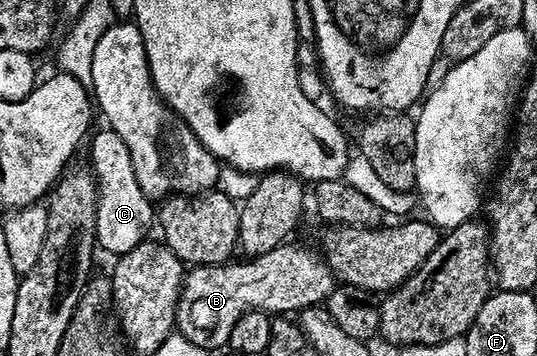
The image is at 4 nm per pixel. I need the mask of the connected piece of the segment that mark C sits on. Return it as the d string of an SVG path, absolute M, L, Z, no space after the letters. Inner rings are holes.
M108 126L102 129L102 132L94 131L88 141L88 163L91 165L93 179L97 182L97 244L100 251L102 248L118 257L150 235L149 227L155 224L155 208L149 205L152 204L150 197L143 194L135 178L135 166L131 166L131 150L127 150L123 138L119 138L119 134L115 134Z

